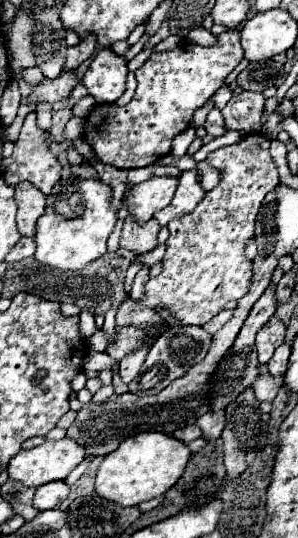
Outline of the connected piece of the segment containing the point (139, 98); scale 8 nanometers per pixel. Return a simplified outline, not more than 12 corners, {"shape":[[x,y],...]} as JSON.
{"shape":[[240,34],[182,42],[136,70],[126,106],[96,104],[94,158],[142,168],[244,58]]}

